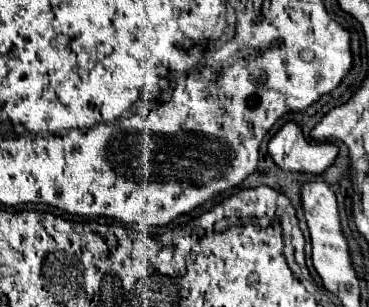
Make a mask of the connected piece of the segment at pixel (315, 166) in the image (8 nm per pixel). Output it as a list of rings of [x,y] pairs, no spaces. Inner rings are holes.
[[[287,122],[269,142],[269,154],[281,170],[323,174],[337,158],[335,144],[309,142],[295,122]]]

